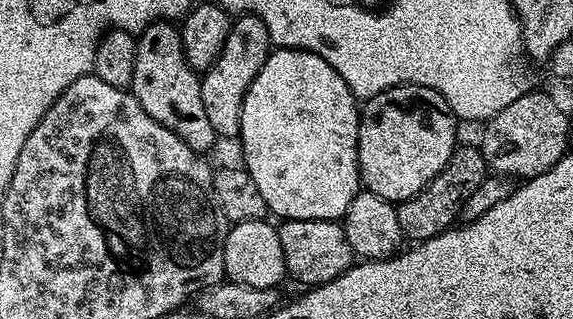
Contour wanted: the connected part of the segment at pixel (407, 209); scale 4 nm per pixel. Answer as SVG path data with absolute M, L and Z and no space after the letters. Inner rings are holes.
M456 146L455 152L449 157L445 169L425 189L421 189L413 197L409 197L404 203L398 204L397 221L404 236L411 241L422 241L437 237L443 231L452 226L456 218L460 218L463 203L474 193L477 185L488 178L489 168L483 159L483 152L478 146L463 147Z

